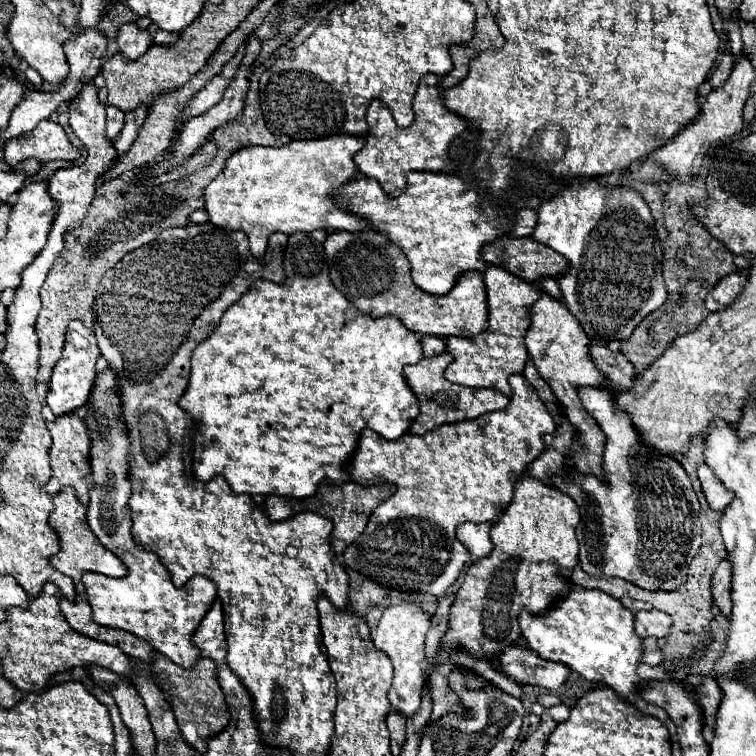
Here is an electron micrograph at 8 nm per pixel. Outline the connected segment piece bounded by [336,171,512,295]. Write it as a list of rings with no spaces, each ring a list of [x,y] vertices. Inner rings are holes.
[[[410,173],[408,187],[400,197],[388,197],[376,179],[354,179],[336,195],[336,203],[368,219],[374,229],[388,233],[406,253],[414,283],[430,295],[448,293],[464,271],[484,273],[488,265],[482,259],[482,247],[512,229],[512,211],[498,211],[494,201],[482,201],[478,189],[464,183],[462,177],[454,173]]]

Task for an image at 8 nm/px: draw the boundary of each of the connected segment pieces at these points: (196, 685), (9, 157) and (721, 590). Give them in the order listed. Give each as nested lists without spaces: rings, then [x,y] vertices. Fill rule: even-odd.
[[[156,653],[156,659],[152,663],[152,671],[158,675],[158,681],[162,683],[162,689],[166,693],[166,701],[170,703],[178,725],[180,723],[195,723],[200,739],[208,739],[218,735],[228,725],[228,707],[224,701],[224,693],[218,685],[216,677],[216,663],[212,659],[200,659],[192,671],[186,671],[172,661],[164,659],[160,653]]]
[[[44,119],[38,123],[38,127],[32,133],[10,139],[4,147],[4,161],[10,167],[30,157],[42,163],[48,163],[52,159],[76,161],[80,157],[80,149],[76,149],[68,141],[68,135],[56,121]]]
[[[726,559],[718,565],[716,573],[712,575],[710,585],[712,585],[712,603],[720,609],[724,617],[730,617],[730,607],[732,607],[730,603],[730,563]]]

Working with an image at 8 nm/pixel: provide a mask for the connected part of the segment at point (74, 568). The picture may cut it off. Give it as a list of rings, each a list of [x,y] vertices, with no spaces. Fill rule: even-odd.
[[[72,487],[60,491],[56,497],[54,497],[54,509],[50,513],[50,521],[54,531],[58,531],[58,537],[60,537],[60,553],[50,557],[50,563],[64,575],[72,577],[74,579],[74,585],[78,589],[78,595],[82,597],[84,595],[84,587],[82,587],[82,573],[86,571],[94,571],[94,573],[102,573],[102,575],[108,575],[108,577],[124,577],[128,575],[128,569],[126,565],[114,555],[110,553],[98,539],[96,535],[90,531],[88,527],[88,521],[86,521],[86,507],[78,501],[76,497],[76,491]]]

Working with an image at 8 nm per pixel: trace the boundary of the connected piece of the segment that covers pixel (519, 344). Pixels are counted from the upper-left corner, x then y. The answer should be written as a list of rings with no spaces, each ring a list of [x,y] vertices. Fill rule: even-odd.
[[[488,267],[488,271],[484,273],[484,281],[490,307],[490,327],[472,339],[448,337],[448,353],[454,355],[454,361],[448,365],[446,379],[474,389],[500,389],[504,395],[510,397],[512,389],[508,385],[508,377],[520,375],[528,361],[524,337],[530,327],[530,307],[542,295],[542,287],[532,287],[532,283],[516,279],[502,267]]]

